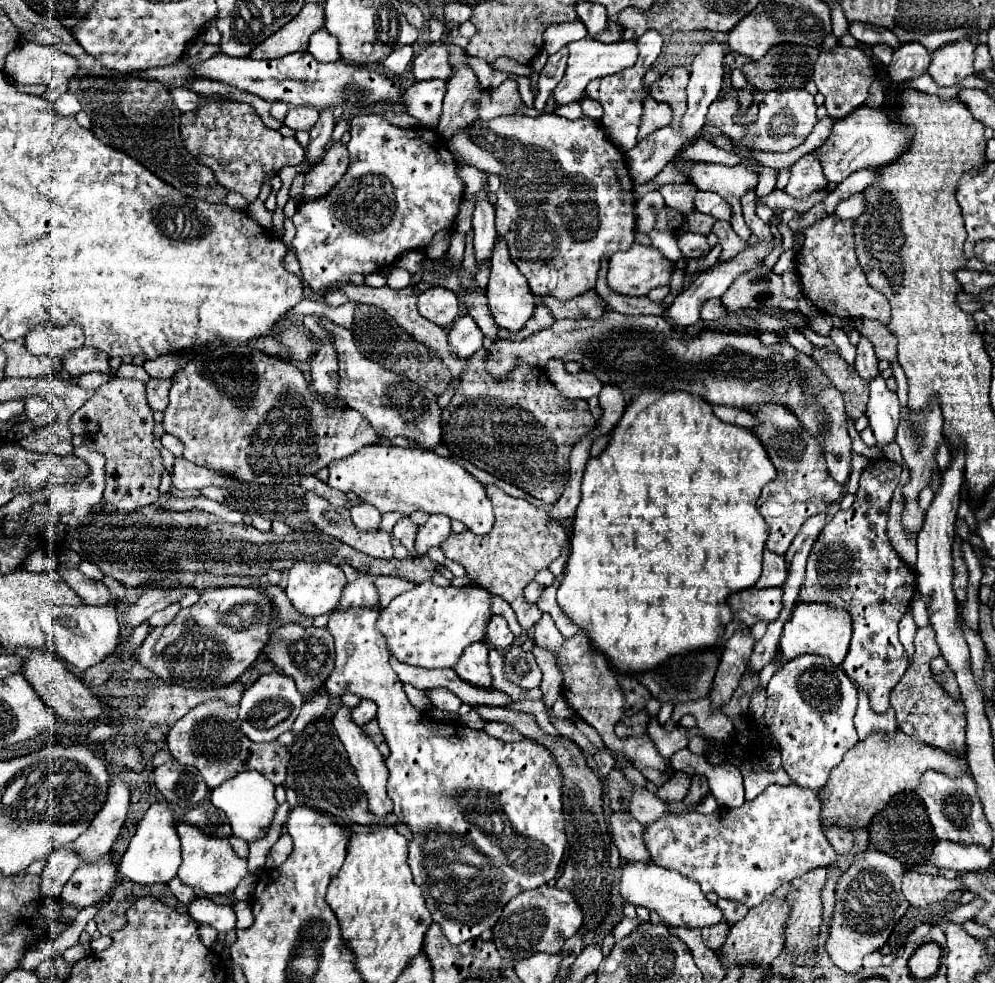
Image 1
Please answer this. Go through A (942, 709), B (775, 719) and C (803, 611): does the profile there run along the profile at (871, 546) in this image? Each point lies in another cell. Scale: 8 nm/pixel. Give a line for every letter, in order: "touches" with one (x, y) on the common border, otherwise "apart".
A: touches (895, 685)
B: touches (848, 675)
C: touches (836, 608)

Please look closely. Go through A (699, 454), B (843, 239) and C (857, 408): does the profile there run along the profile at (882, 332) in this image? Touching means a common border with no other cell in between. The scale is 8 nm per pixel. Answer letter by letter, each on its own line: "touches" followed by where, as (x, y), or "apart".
A: apart
B: touches (869, 318)
C: apart

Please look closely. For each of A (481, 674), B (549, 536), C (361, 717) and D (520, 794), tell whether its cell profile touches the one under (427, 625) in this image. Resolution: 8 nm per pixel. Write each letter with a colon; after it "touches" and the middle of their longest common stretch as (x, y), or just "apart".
A: touches (463, 649)
B: touches (484, 588)
C: apart
D: touches (381, 633)

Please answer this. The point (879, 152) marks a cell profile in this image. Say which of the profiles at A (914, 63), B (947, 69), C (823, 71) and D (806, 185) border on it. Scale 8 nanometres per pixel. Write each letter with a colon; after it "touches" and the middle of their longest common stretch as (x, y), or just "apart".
A: apart
B: apart
C: touches (849, 113)
D: touches (821, 166)

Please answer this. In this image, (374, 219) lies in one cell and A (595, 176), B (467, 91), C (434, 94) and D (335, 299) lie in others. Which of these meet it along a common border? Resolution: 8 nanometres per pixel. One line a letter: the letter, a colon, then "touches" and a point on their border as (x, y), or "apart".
A: touches (447, 148)
B: touches (440, 135)
C: touches (426, 126)
D: touches (331, 288)

